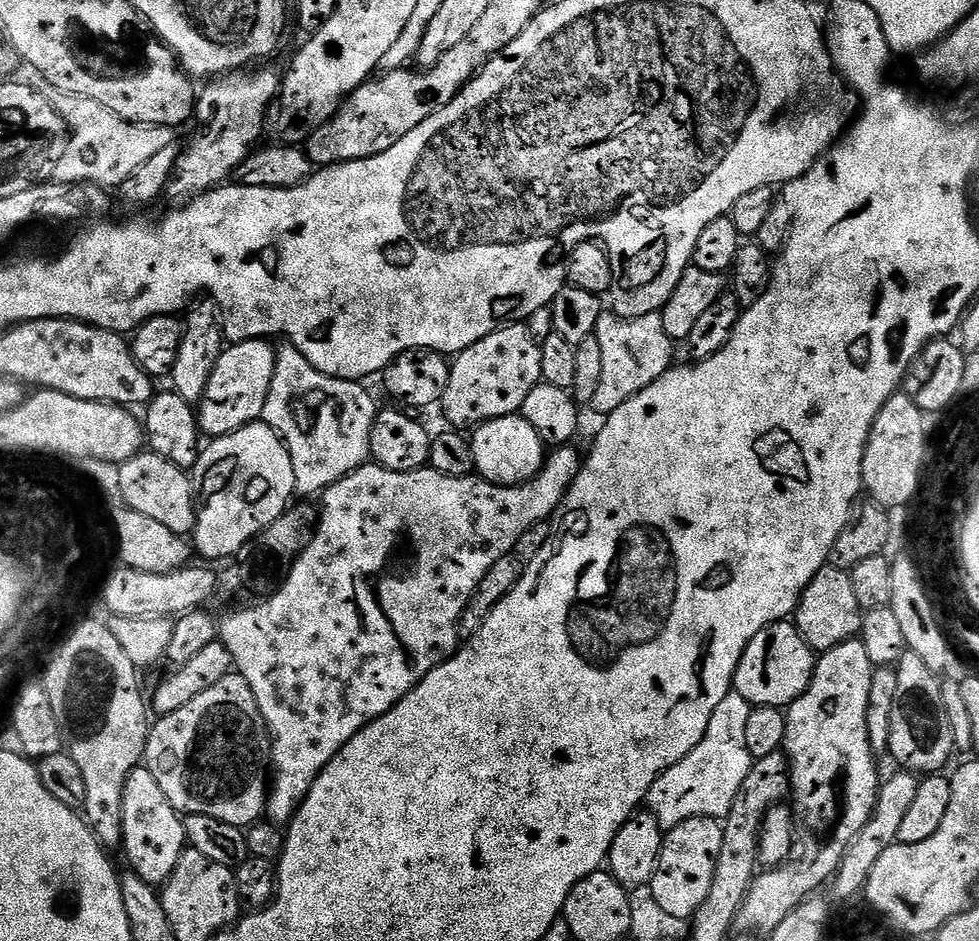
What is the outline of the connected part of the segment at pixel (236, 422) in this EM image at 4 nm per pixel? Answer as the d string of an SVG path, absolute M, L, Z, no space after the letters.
M244 338L241 344L229 343L218 358L214 370L208 379L208 386L204 391L204 399L198 404L199 431L205 437L215 438L225 436L247 424L255 424L263 417L266 398L270 394L270 382L274 378L276 369L275 347L271 348L269 341L264 338Z

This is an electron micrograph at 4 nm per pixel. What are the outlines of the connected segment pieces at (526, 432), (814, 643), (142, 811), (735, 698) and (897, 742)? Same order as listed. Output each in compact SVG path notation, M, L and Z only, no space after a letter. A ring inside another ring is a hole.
M519 414L486 421L471 433L470 439L476 467L475 475L479 479L490 481L491 484L500 484L503 488L514 488L517 484L524 484L527 480L534 479L544 468L546 459L544 439L538 434L538 430L534 430L534 426L530 426L530 422L526 422Z
M825 566L806 586L800 595L800 604L794 613L796 628L807 640L808 645L817 653L823 654L842 642L859 637L864 621L864 612L858 606L858 597L854 595L854 582L843 568Z
M147 766L135 768L124 791L124 843L122 853L128 859L127 867L148 884L163 886L174 874L178 860L186 847L184 821L181 813L162 794L162 786L150 774Z
M735 690L728 692L726 698L718 702L702 742L698 742L698 746L694 746L682 762L666 769L654 786L650 786L646 808L654 814L661 829L677 828L690 818L709 816L712 820L720 820L727 816L754 763L746 746L746 722L753 707L742 693Z
M905 651L904 657L900 660L899 664L895 665L896 677L898 678L898 695L894 698L894 710L890 714L890 742L888 743L888 752L897 760L901 769L917 774L936 774L941 771L940 768L947 762L951 756L956 752L956 743L954 742L954 730L950 730L950 718L946 718L946 706L942 702L942 680L937 673L930 670L930 666L926 666L926 662L922 662L922 658L918 658L918 654Z

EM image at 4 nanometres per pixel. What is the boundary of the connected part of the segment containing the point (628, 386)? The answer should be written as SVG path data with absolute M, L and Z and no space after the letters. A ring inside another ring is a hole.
M611 310L601 313L595 333L602 349L601 385L592 399L591 409L601 416L607 416L640 392L650 382L654 382L673 365L673 340L666 334L660 312L651 312L642 318L622 319Z

